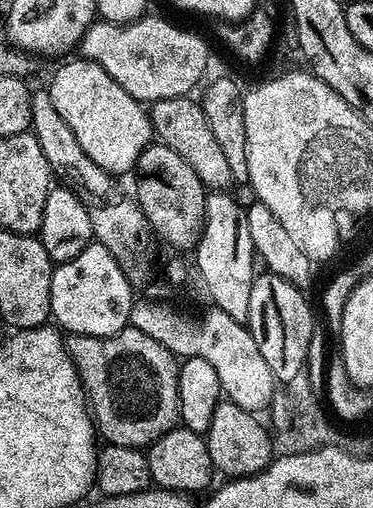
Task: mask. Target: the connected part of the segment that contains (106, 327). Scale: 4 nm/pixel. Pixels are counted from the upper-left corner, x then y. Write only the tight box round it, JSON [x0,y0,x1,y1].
[50,242,136,336]

